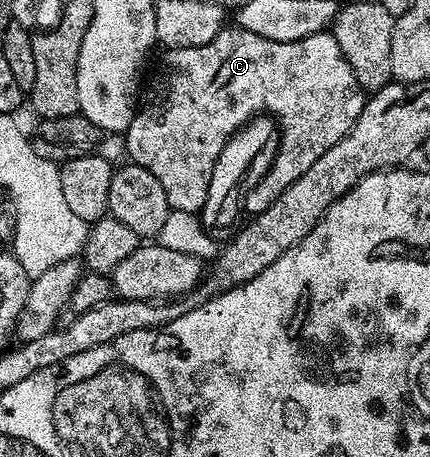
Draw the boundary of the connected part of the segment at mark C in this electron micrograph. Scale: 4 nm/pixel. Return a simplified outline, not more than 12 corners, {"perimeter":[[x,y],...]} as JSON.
{"perimeter":[[233,24],[166,49],[123,133],[174,210],[201,211],[250,118],[281,143],[261,214],[367,101],[329,32]]}

